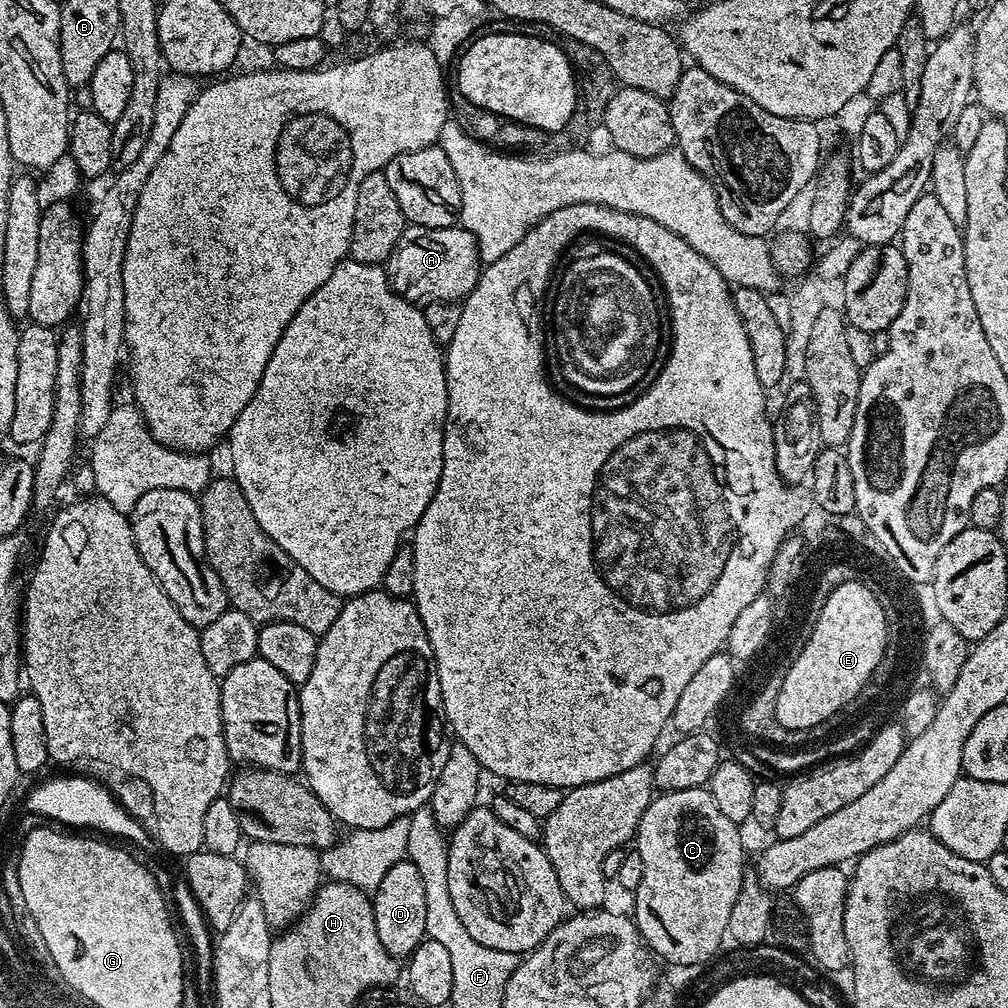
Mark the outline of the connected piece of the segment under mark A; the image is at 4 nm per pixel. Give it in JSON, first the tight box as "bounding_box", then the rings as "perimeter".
{"bounding_box":[386,224,482,302],"perimeter":[[[413,224],[405,227],[396,243],[396,251],[386,261],[386,271],[392,291],[405,300],[420,302],[431,298],[449,302],[463,301],[480,281],[482,261],[480,251],[476,249],[476,236],[462,226],[427,228]]]}

